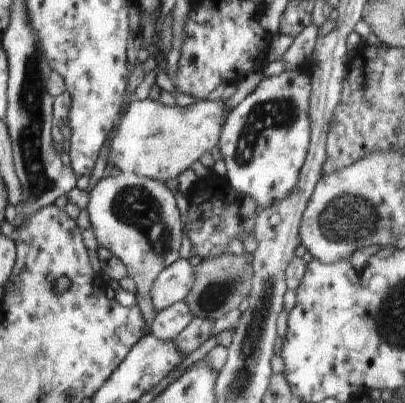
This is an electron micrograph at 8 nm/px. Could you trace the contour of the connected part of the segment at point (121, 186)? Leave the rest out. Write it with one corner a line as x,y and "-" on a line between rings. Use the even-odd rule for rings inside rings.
112,171
101,178
89,192
86,209
97,243
126,265
126,275
134,279
136,285
135,307
139,307
146,325
150,327
157,315
151,303
151,286
163,268
179,259
183,237
184,227
174,193
162,181
133,172
123,174

